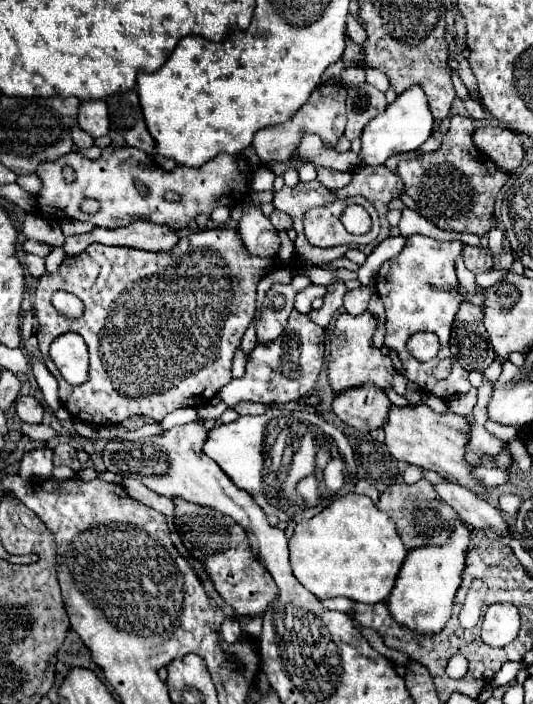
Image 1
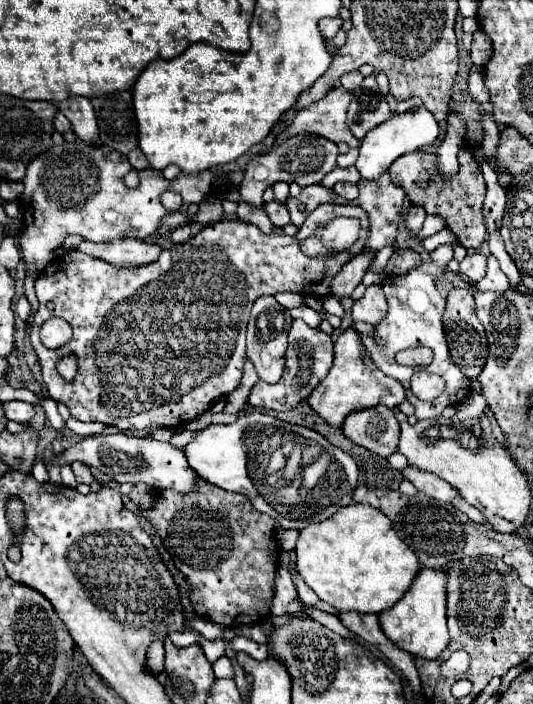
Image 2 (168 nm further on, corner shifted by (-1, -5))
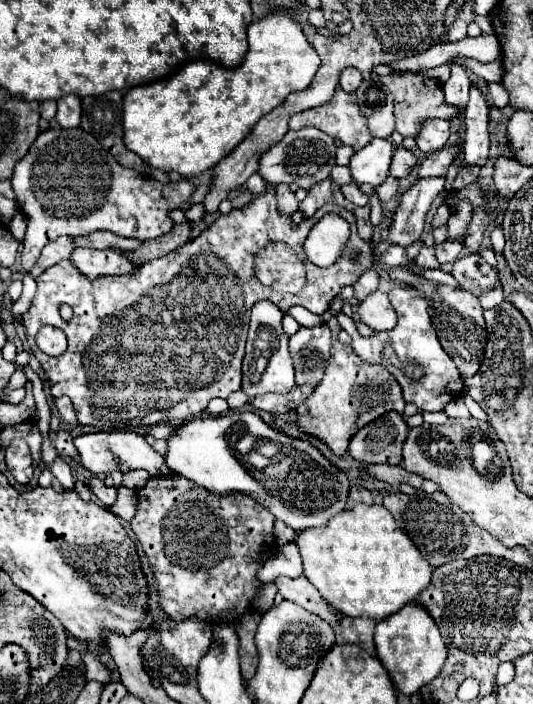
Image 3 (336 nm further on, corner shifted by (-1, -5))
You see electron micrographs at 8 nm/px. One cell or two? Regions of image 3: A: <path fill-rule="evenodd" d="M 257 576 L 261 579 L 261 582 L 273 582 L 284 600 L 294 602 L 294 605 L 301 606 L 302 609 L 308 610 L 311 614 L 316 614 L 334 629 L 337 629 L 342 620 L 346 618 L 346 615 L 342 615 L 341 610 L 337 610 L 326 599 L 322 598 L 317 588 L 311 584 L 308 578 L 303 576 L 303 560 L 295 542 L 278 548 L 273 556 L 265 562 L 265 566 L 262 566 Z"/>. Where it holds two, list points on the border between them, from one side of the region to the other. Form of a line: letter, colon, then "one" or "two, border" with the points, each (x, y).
A: two, border (302, 575), (291, 577), (280, 574), (272, 581)

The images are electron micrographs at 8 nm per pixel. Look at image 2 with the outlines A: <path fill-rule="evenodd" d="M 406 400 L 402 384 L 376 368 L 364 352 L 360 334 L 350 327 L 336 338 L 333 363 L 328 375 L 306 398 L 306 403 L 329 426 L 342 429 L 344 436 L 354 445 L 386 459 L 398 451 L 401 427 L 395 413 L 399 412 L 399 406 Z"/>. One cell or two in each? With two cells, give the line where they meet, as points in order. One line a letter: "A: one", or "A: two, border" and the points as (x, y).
A: two, border (394, 413), (389, 407), (382, 404), (367, 407), (351, 412), (343, 420), (341, 428)

